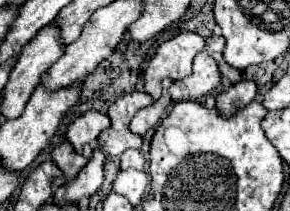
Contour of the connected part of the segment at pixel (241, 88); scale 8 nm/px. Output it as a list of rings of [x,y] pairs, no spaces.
[[[244,79],[244,81],[234,83],[230,89],[222,91],[216,97],[216,107],[226,117],[226,115],[232,115],[234,111],[240,111],[242,107],[246,107],[254,97],[256,97],[256,83],[250,79]]]

